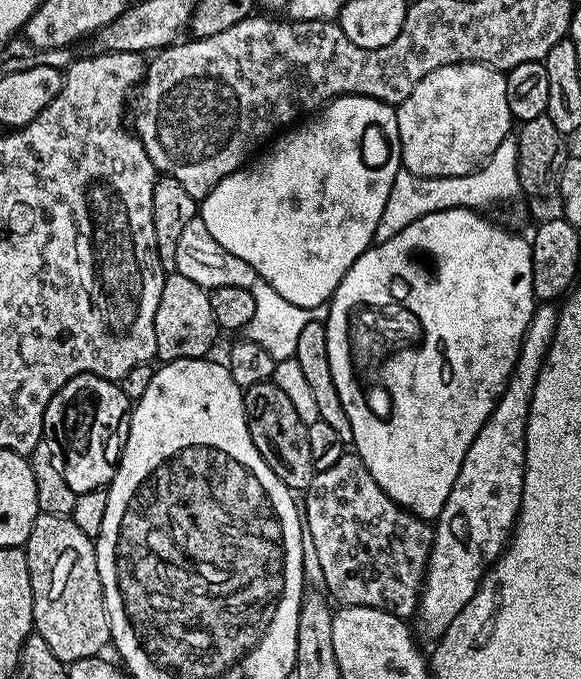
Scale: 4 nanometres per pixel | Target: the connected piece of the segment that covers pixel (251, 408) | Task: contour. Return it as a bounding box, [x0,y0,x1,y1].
[243,380,317,490]

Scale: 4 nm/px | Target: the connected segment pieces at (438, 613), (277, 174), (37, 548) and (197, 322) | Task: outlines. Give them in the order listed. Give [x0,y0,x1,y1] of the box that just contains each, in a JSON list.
[[414,302,559,641],[198,96,402,310],[26,512,110,662],[154,271,218,361]]

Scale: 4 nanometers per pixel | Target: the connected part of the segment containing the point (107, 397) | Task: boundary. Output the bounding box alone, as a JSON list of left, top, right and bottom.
[44,372,130,494]

